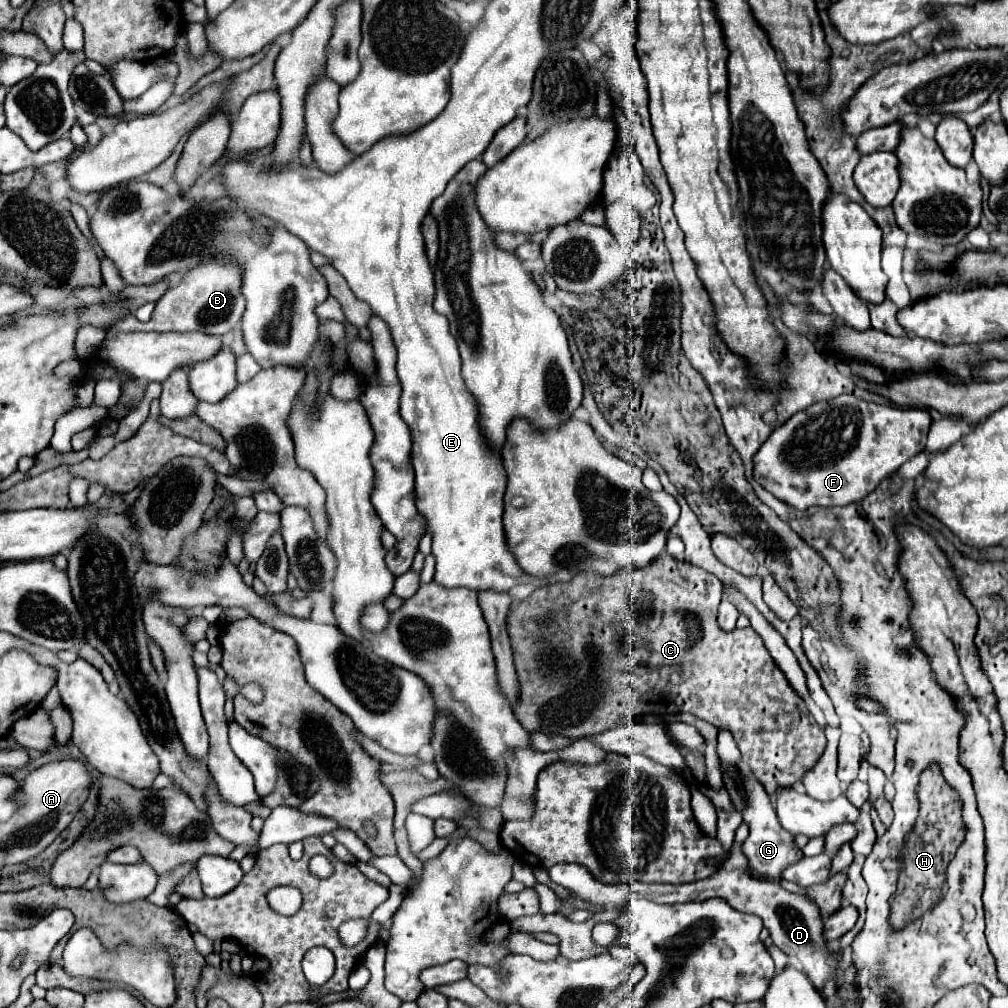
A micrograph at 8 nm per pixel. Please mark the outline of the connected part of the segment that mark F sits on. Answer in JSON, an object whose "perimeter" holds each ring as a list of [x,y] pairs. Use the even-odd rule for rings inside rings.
{"perimeter":[[[839,395],[839,397],[833,397],[829,401],[819,401],[817,405],[809,405],[809,409],[803,409],[801,413],[795,413],[787,425],[781,425],[777,427],[769,439],[759,447],[759,451],[753,455],[753,477],[755,481],[759,481],[769,493],[773,493],[779,501],[783,501],[785,505],[797,509],[797,511],[807,511],[809,507],[817,505],[817,507],[845,507],[845,505],[851,505],[851,503],[857,503],[861,501],[863,497],[867,497],[883,479],[887,479],[889,475],[893,475],[905,461],[909,461],[911,457],[919,455],[923,449],[925,449],[925,437],[927,437],[927,431],[929,431],[929,425],[931,425],[931,417],[925,409],[903,409],[903,407],[889,407],[889,405],[877,405],[877,403],[869,403],[869,401],[863,401],[855,395]]]}

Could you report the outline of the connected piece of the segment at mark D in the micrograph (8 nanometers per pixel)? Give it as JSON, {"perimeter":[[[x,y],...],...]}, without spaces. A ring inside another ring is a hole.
{"perimeter":[[[737,849],[731,853],[731,857],[723,863],[723,867],[705,881],[693,881],[687,885],[651,885],[651,897],[657,899],[657,903],[687,903],[687,901],[707,901],[709,897],[721,897],[733,905],[733,909],[743,913],[753,913],[763,919],[763,925],[771,933],[773,945],[777,945],[781,951],[785,951],[789,957],[797,957],[805,971],[809,973],[809,979],[817,989],[823,987],[825,981],[833,979],[839,967],[839,957],[829,953],[829,947],[823,939],[823,921],[819,915],[819,909],[809,901],[805,895],[789,893],[777,883],[761,883],[749,877],[745,871],[745,855]]]}

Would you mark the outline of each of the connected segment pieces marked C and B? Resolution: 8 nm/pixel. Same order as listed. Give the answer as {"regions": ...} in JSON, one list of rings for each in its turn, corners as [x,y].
{"regions":[[[[663,553],[647,569],[619,571],[611,577],[603,577],[597,573],[577,573],[569,583],[553,583],[553,585],[545,585],[545,587],[537,589],[531,597],[523,599],[507,617],[517,677],[519,677],[519,685],[521,685],[519,705],[517,705],[517,709],[513,709],[515,717],[527,731],[541,731],[547,735],[563,735],[563,737],[569,737],[571,741],[575,741],[581,737],[589,737],[589,735],[613,729],[613,727],[621,725],[623,721],[631,723],[639,715],[691,713],[699,719],[709,721],[711,725],[715,725],[719,729],[727,729],[733,735],[733,739],[741,751],[743,763],[747,763],[753,777],[757,777],[757,781],[761,781],[761,785],[765,785],[765,791],[773,799],[773,807],[775,807],[777,793],[781,789],[795,787],[801,781],[801,777],[805,777],[805,773],[819,761],[821,751],[825,751],[825,733],[823,733],[823,727],[817,725],[815,717],[807,711],[805,701],[789,685],[783,671],[775,665],[769,651],[763,647],[763,639],[759,637],[759,633],[755,633],[753,627],[723,631],[717,625],[717,605],[721,601],[721,595],[723,595],[723,585],[721,585],[721,581],[717,581],[717,577],[713,577],[711,573],[705,573],[703,569],[697,569],[685,561],[673,559],[667,553]]],[[[221,259],[205,261],[195,269],[187,271],[179,285],[171,287],[159,301],[147,323],[127,315],[113,325],[113,335],[131,331],[201,331],[209,335],[225,335],[241,319],[245,311],[245,299],[241,291],[241,269],[235,263]]]]}

